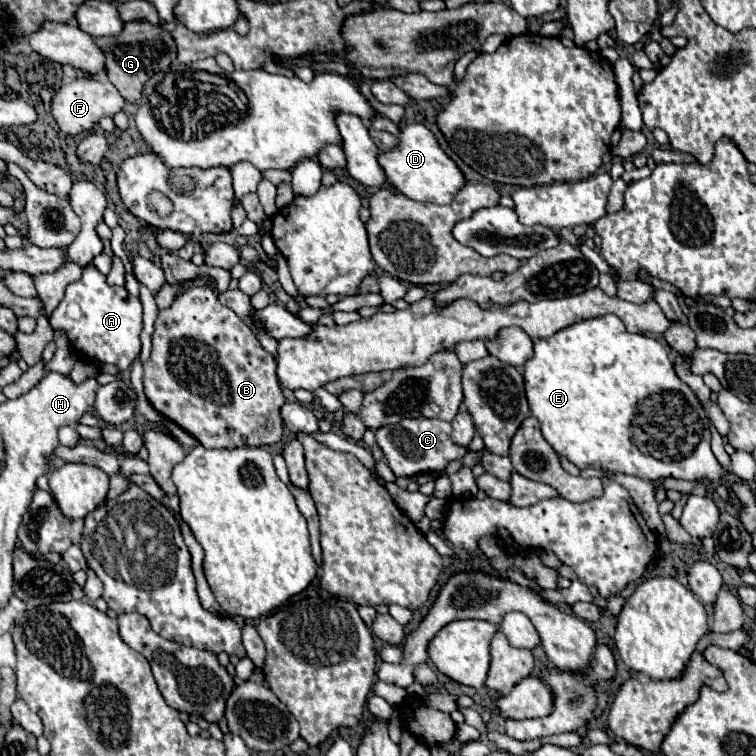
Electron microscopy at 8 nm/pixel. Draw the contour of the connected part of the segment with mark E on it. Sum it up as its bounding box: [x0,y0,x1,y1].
[525,316,727,482]

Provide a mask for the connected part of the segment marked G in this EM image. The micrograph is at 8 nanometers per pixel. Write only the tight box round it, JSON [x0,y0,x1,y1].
[95,22,177,104]

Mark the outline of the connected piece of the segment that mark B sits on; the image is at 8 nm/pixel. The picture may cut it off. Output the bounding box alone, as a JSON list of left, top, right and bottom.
[143,288,285,446]

